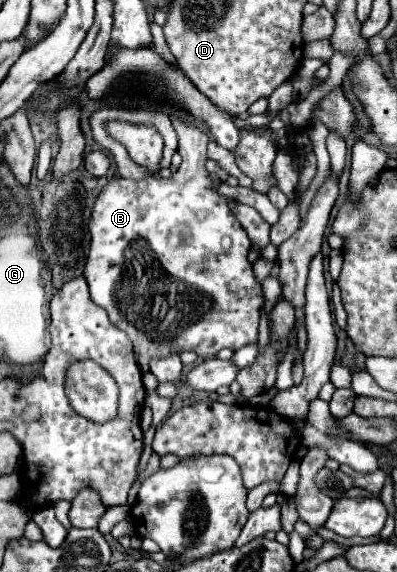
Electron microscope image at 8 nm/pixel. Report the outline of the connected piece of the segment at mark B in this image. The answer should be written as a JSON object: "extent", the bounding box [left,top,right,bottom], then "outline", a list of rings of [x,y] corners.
{"extent":[85,117,263,373],"outline":[[[171,117],[173,129],[177,131],[177,139],[179,139],[179,147],[177,153],[183,155],[183,163],[179,167],[179,171],[171,177],[171,179],[141,179],[141,181],[133,181],[133,179],[113,179],[109,181],[95,207],[93,207],[93,217],[89,223],[89,231],[91,231],[91,251],[89,251],[89,259],[85,265],[85,279],[89,283],[89,291],[91,291],[91,299],[93,303],[97,303],[99,307],[103,307],[109,315],[109,321],[127,333],[127,337],[133,343],[133,355],[135,361],[141,369],[141,373],[149,373],[149,363],[151,359],[161,359],[161,357],[169,357],[175,353],[183,353],[183,351],[195,351],[199,357],[209,359],[215,357],[223,347],[229,347],[233,351],[237,351],[239,347],[257,341],[257,325],[259,325],[259,317],[261,317],[261,307],[263,307],[263,293],[261,293],[261,285],[255,281],[251,263],[247,259],[249,255],[249,239],[245,235],[245,229],[241,227],[241,223],[237,223],[235,215],[229,211],[227,207],[227,197],[221,197],[217,193],[211,191],[211,187],[215,183],[209,181],[207,171],[205,171],[205,149],[207,149],[207,133],[195,123],[195,121],[185,121],[181,117]]]}

